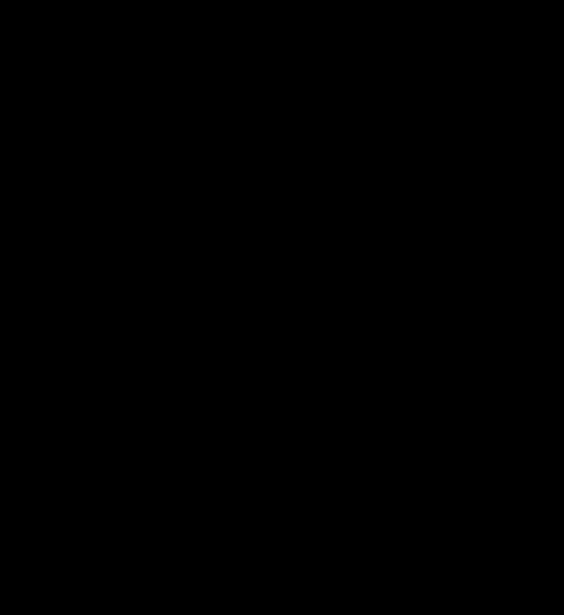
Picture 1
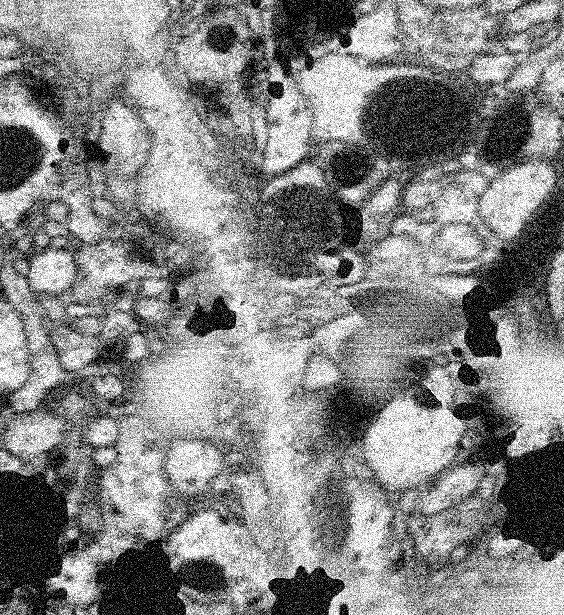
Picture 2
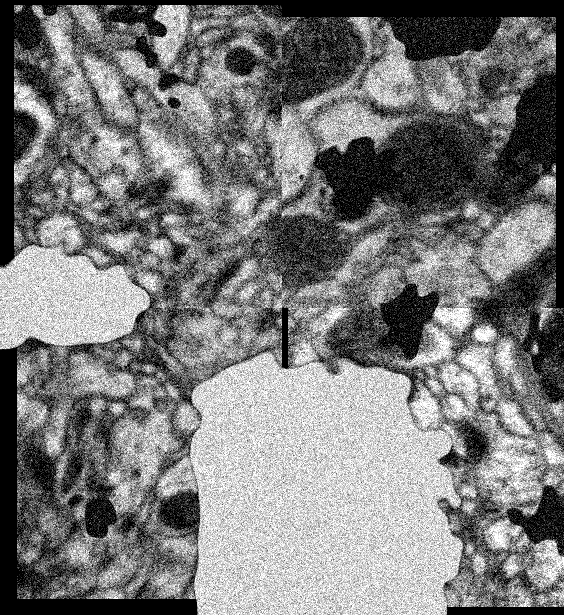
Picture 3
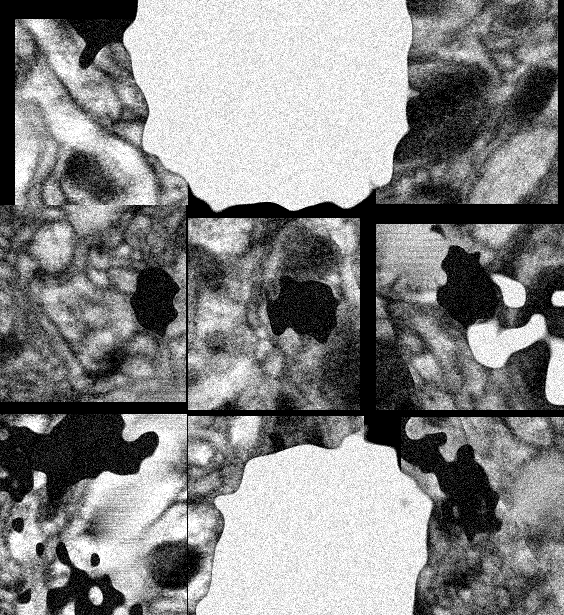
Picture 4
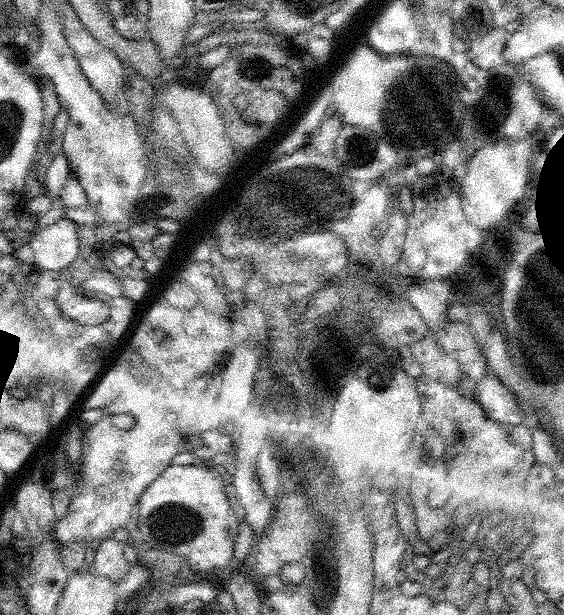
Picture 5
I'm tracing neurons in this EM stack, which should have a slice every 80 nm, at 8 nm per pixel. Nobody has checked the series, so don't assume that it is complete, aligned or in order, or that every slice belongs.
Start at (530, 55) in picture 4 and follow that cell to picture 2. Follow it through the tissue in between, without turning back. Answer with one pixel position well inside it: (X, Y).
(490, 69)

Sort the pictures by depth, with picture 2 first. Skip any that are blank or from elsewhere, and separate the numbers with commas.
2, 3, 5, 4

